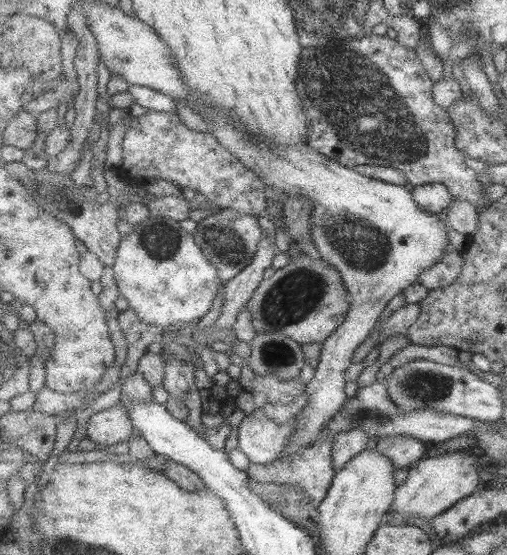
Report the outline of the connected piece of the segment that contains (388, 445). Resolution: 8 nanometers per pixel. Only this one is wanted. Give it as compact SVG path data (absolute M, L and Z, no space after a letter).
M407 435L384 437L377 444L376 450L387 455L397 465L397 469L411 468L427 452L431 444Z

